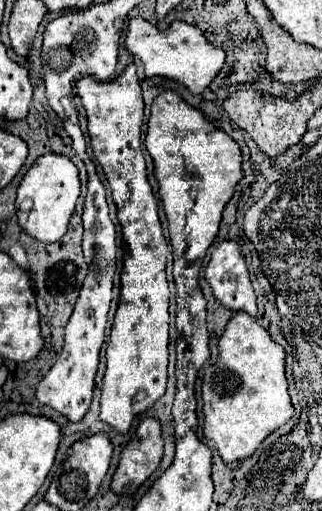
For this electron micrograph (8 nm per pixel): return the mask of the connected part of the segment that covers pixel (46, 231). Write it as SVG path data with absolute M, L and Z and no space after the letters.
M54 152L40 156L18 186L18 198L16 198L18 208L24 198L34 200L30 212L18 212L20 226L40 242L58 242L58 238L66 234L78 196L80 196L80 178L78 178L78 168L72 164L72 160Z

